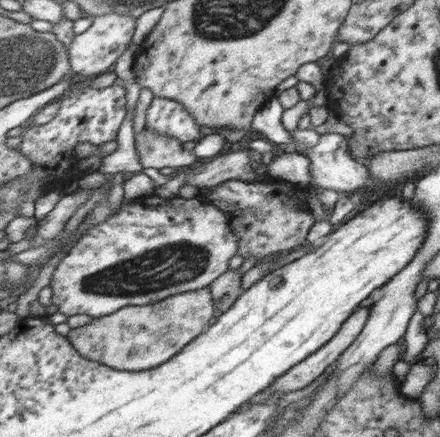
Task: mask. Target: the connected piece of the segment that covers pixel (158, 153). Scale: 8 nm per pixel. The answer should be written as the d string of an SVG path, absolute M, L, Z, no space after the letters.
M147 127L136 136L139 159L143 168L180 168L189 169L197 165L200 160L192 151L184 151L182 141L169 136L148 130Z

